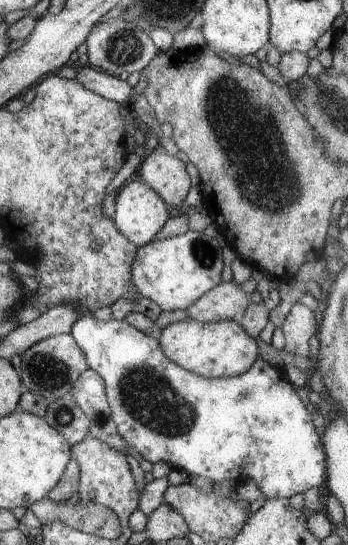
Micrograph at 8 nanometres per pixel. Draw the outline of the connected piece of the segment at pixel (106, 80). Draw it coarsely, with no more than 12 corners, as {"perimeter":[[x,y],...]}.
{"perimeter":[[88,64],[75,79],[96,95],[128,107],[134,88]]}

